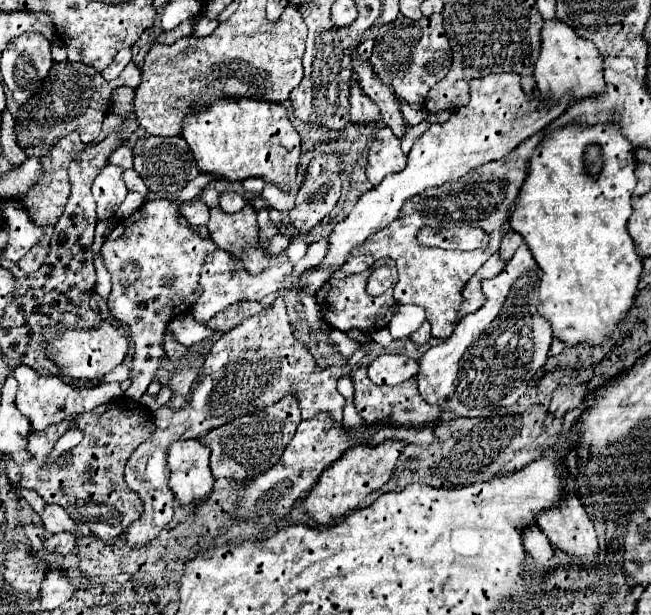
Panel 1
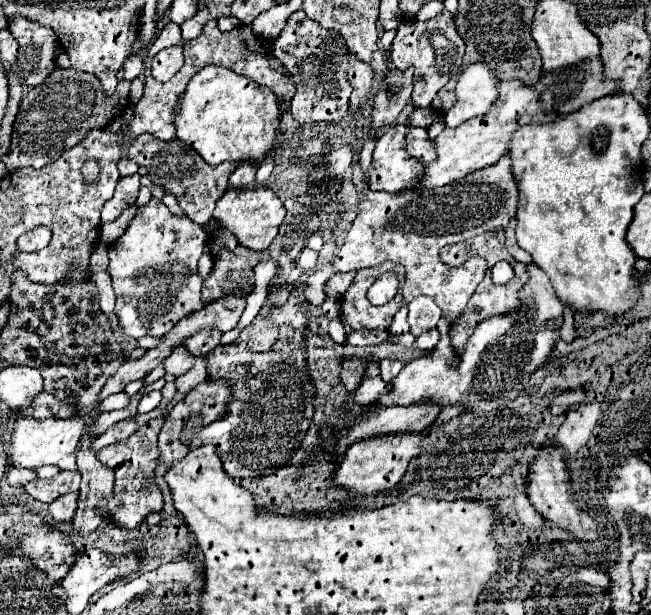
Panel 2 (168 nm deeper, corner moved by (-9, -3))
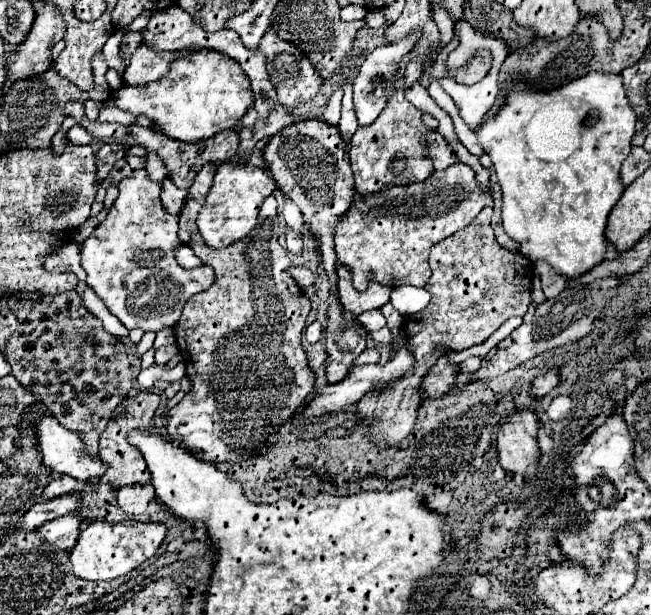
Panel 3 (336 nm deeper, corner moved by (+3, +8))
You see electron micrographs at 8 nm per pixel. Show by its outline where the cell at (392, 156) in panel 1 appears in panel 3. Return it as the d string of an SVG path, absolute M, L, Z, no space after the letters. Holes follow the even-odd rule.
M396 90L394 96L388 100L386 108L380 112L380 116L370 126L356 130L348 156L358 194L366 196L390 186L420 182L434 172L432 162L428 160L428 156L424 156L422 138L428 128L422 122L422 114L406 100L404 90Z

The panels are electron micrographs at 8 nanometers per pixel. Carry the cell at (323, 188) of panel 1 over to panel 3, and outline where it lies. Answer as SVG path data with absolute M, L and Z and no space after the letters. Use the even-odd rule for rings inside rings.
M206 164L194 184L188 190L186 204L180 212L180 240L190 246L202 264L212 266L216 280L210 288L200 294L194 294L184 304L184 312L176 322L176 344L186 364L186 376L192 380L192 390L168 412L166 432L182 448L194 452L196 458L208 462L244 462L264 454L270 446L270 436L274 436L280 426L284 426L292 414L302 406L308 394L314 388L314 372L308 366L306 352L300 346L302 328L310 312L310 300L302 296L300 286L288 274L292 266L286 250L280 246L280 222L278 222L278 202L274 196L268 196L260 208L256 228L232 242L226 248L210 248L204 244L196 218L200 208L204 208L206 194L212 186L216 174L214 164Z

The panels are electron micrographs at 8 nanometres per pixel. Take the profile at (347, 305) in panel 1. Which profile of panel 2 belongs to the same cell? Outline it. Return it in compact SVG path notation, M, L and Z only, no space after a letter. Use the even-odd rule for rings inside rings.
M390 261L384 262L382 265L370 267L370 269L360 269L354 275L354 281L350 283L350 287L346 289L344 297L342 297L342 315L344 321L354 329L388 329L392 323L394 313L402 307L401 288L405 282L405 271L402 265ZM387 271L396 273L399 280L398 294L390 303L376 307L366 299L366 291L368 287Z

